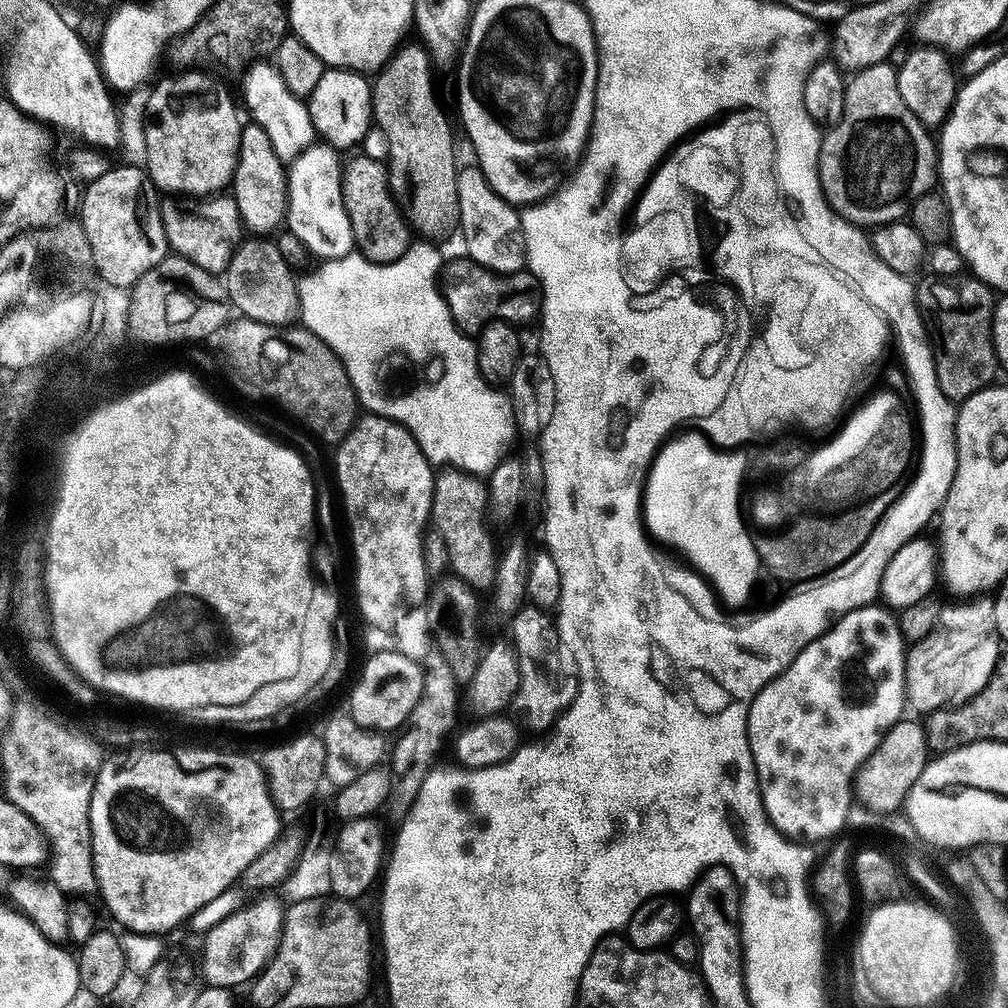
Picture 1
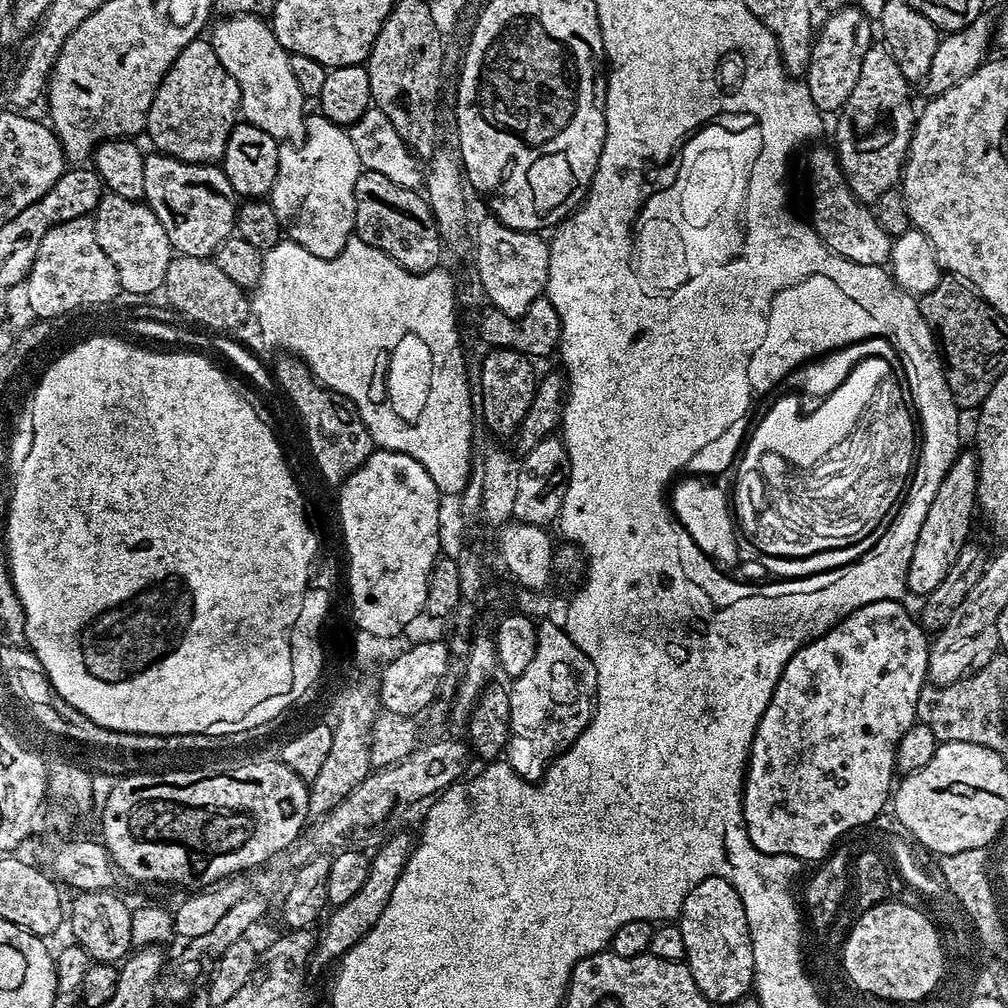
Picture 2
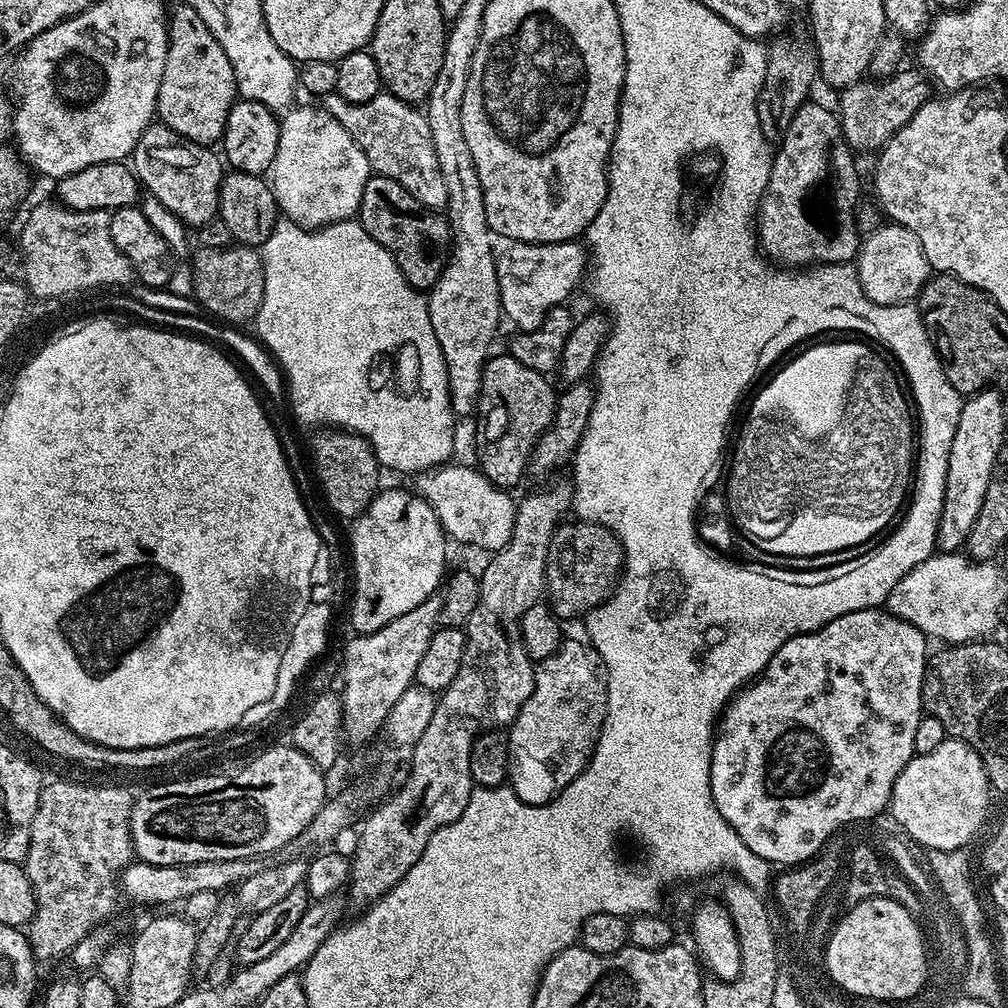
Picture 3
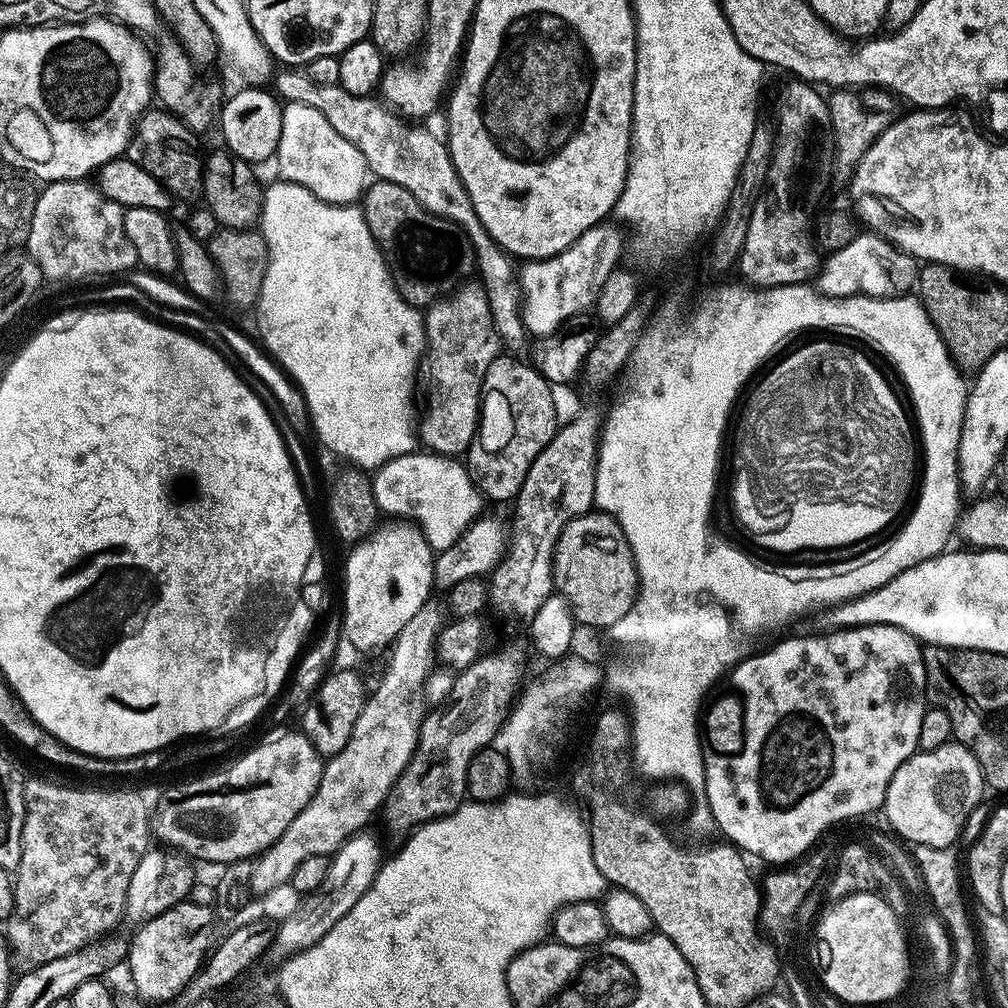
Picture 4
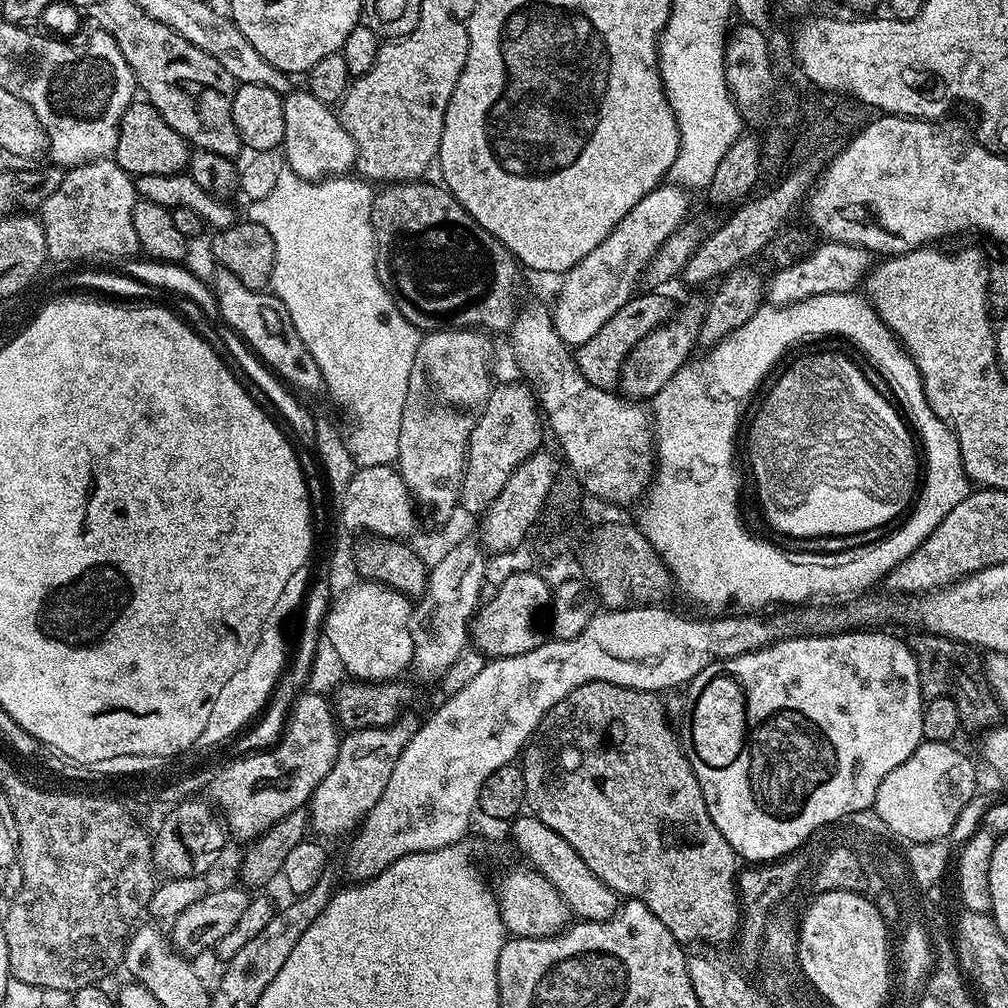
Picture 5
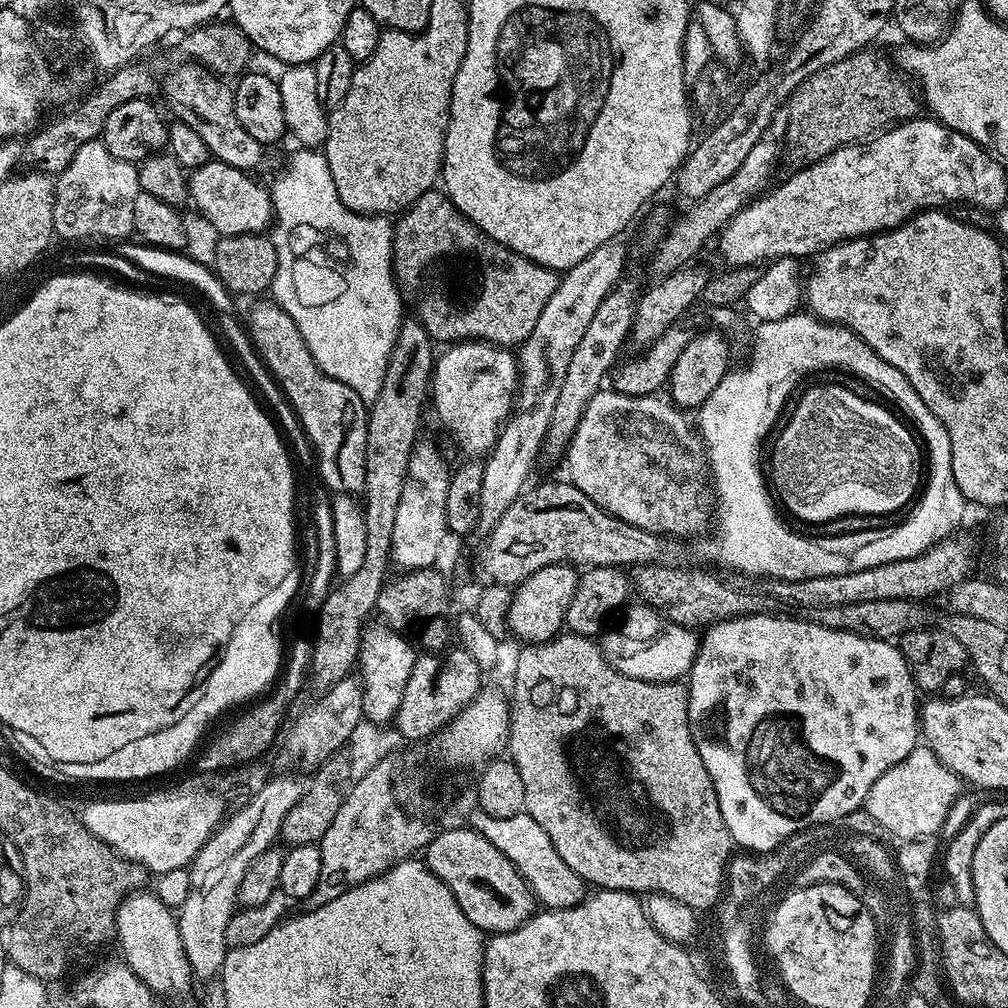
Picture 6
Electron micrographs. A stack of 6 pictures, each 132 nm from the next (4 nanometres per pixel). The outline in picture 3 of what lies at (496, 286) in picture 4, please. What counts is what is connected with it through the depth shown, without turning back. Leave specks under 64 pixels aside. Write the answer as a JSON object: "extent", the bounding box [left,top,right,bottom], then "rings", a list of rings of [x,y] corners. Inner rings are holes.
{"extent":[322,90,448,210],"rings":[[[381,90],[377,96],[370,98],[370,102],[351,104],[338,95],[323,97],[322,106],[358,142],[362,154],[366,154],[368,167],[377,176],[385,176],[398,186],[402,186],[418,202],[422,202],[428,208],[444,210],[448,207],[448,190],[446,178],[442,176],[442,166],[438,164],[438,153],[434,150],[434,138],[430,138],[430,122],[427,115],[419,107],[402,102],[398,97],[387,90]]]}

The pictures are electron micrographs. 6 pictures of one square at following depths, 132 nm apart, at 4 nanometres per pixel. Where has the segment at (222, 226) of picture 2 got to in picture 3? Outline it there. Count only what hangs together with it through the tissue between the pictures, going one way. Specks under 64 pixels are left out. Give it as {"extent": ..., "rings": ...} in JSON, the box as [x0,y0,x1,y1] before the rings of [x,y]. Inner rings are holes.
{"extent":[130,122,226,230],"rings":[[[153,122],[138,138],[130,167],[147,195],[158,198],[166,210],[178,214],[189,229],[199,230],[217,219],[220,211],[220,183],[224,181],[226,168],[221,157],[212,151],[211,147],[190,142],[164,124]]]}

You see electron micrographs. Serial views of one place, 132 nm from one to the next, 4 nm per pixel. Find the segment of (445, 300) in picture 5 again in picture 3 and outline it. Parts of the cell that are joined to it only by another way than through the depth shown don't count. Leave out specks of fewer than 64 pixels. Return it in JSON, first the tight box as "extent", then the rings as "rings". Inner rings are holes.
{"extent":[358,175,450,260],"rings":[[[369,175],[366,190],[362,190],[362,202],[358,223],[392,255],[399,260],[446,260],[450,248],[448,221],[437,209],[428,208],[414,198],[405,188],[385,176]]]}

